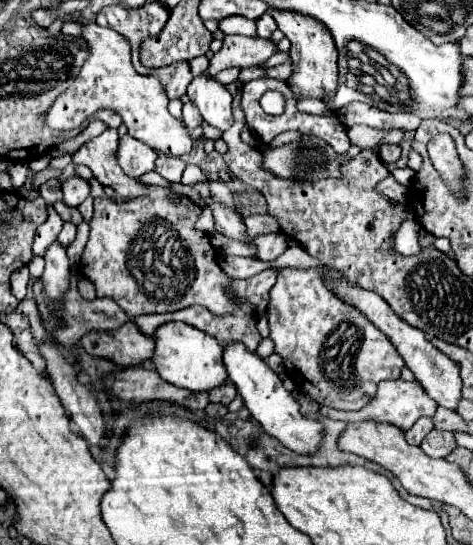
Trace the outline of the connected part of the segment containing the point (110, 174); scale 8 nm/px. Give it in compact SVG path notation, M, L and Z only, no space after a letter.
M107 128L101 136L89 140L83 144L75 154L75 164L87 164L93 172L93 176L103 184L115 188L117 196L121 198L137 198L145 194L145 188L139 180L129 178L121 172L117 166L117 146L119 146L119 134L117 130Z

